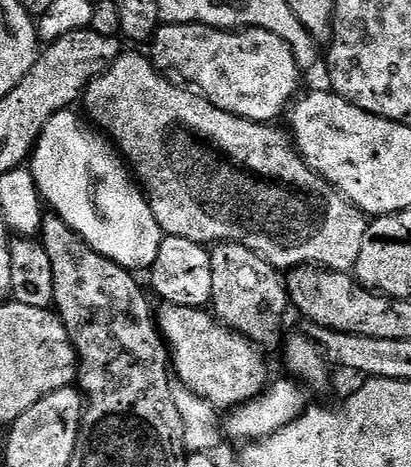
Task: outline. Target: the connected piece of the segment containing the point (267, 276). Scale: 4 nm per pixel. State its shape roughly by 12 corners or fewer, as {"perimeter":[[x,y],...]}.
{"perimeter":[[219,242],[212,313],[263,351],[283,345],[283,275]]}

